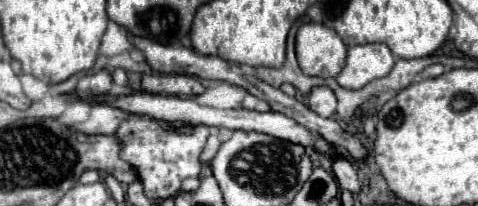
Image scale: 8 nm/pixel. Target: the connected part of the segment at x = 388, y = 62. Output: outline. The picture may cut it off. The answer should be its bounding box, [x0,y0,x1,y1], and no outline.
[336,43,394,91]

